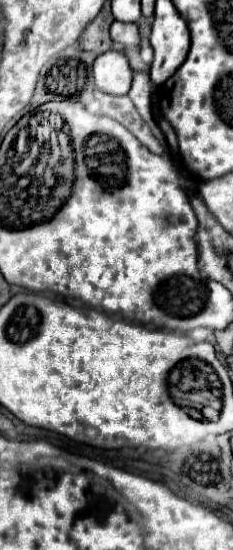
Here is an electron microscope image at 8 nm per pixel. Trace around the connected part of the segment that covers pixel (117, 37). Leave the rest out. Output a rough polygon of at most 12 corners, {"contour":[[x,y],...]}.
{"contour":[[113,21],[111,39],[125,47],[133,71],[149,69],[139,57],[137,23]]}

